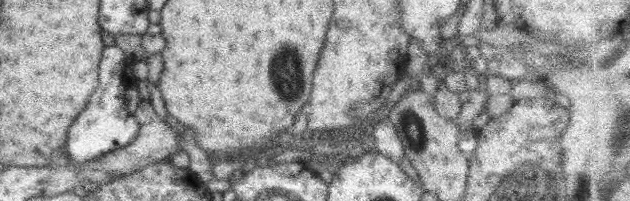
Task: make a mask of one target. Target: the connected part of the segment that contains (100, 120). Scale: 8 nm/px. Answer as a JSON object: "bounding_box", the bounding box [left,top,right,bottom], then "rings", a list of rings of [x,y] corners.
{"bounding_box":[63,45,143,164],"rings":[[[117,45],[105,46],[98,68],[98,86],[85,112],[71,124],[63,150],[76,164],[99,158],[102,154],[127,146],[138,135],[139,123],[134,112],[143,102],[139,98],[141,81],[133,75],[134,61]]]}

